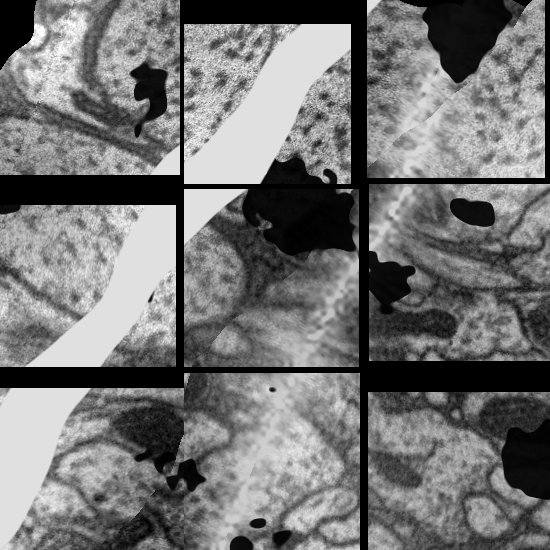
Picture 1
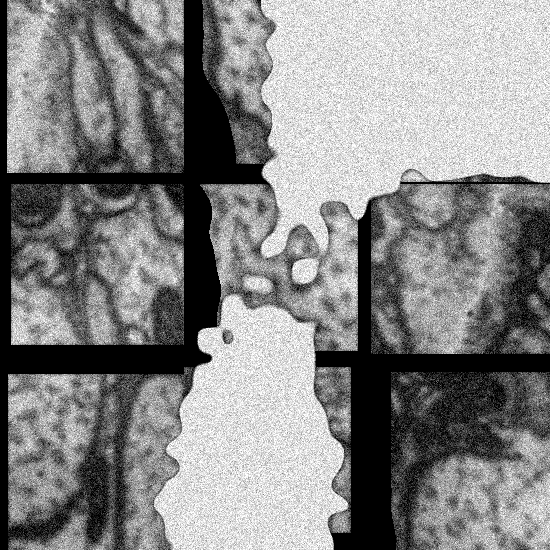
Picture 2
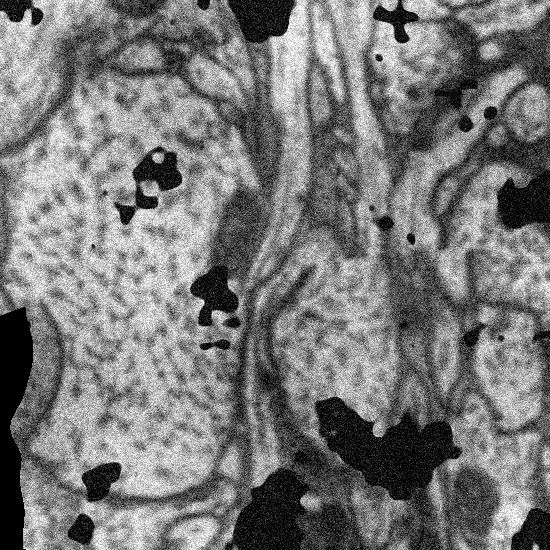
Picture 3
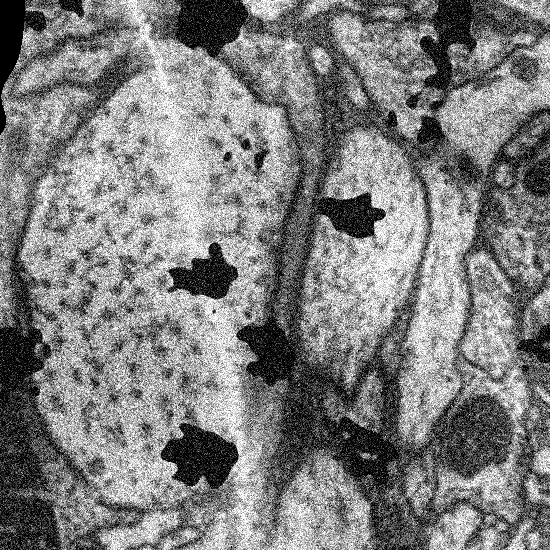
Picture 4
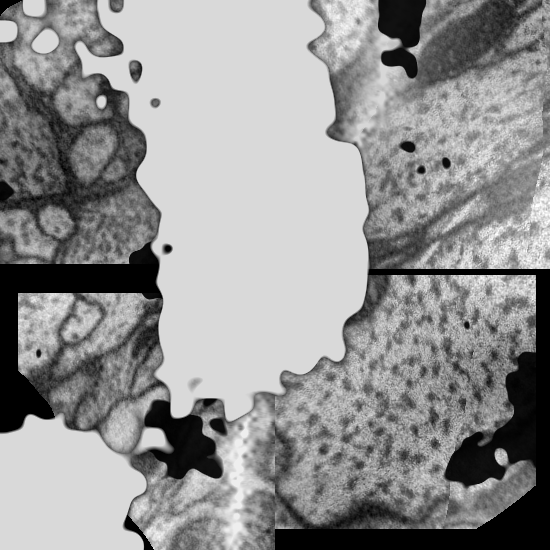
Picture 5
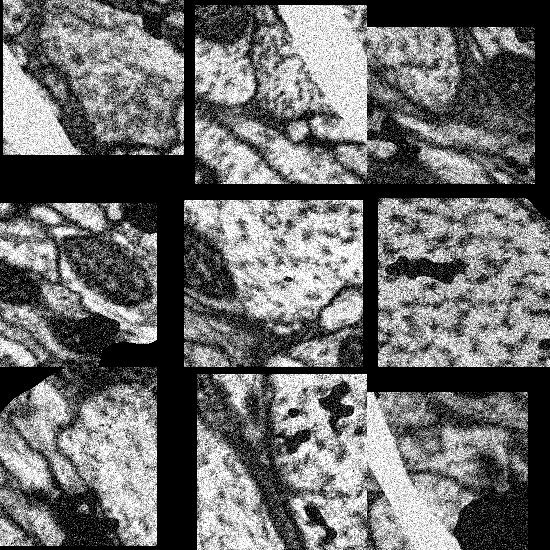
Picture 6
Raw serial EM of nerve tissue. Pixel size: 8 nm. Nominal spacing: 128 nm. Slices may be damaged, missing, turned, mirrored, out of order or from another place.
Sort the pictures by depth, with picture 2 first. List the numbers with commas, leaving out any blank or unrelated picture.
2, 1, 6, 5, 3, 4

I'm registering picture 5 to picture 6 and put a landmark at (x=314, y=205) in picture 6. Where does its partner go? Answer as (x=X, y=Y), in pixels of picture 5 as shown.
(x=372, y=445)

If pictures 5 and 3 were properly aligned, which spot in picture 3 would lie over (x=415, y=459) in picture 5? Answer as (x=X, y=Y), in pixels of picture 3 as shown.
(x=41, y=197)

